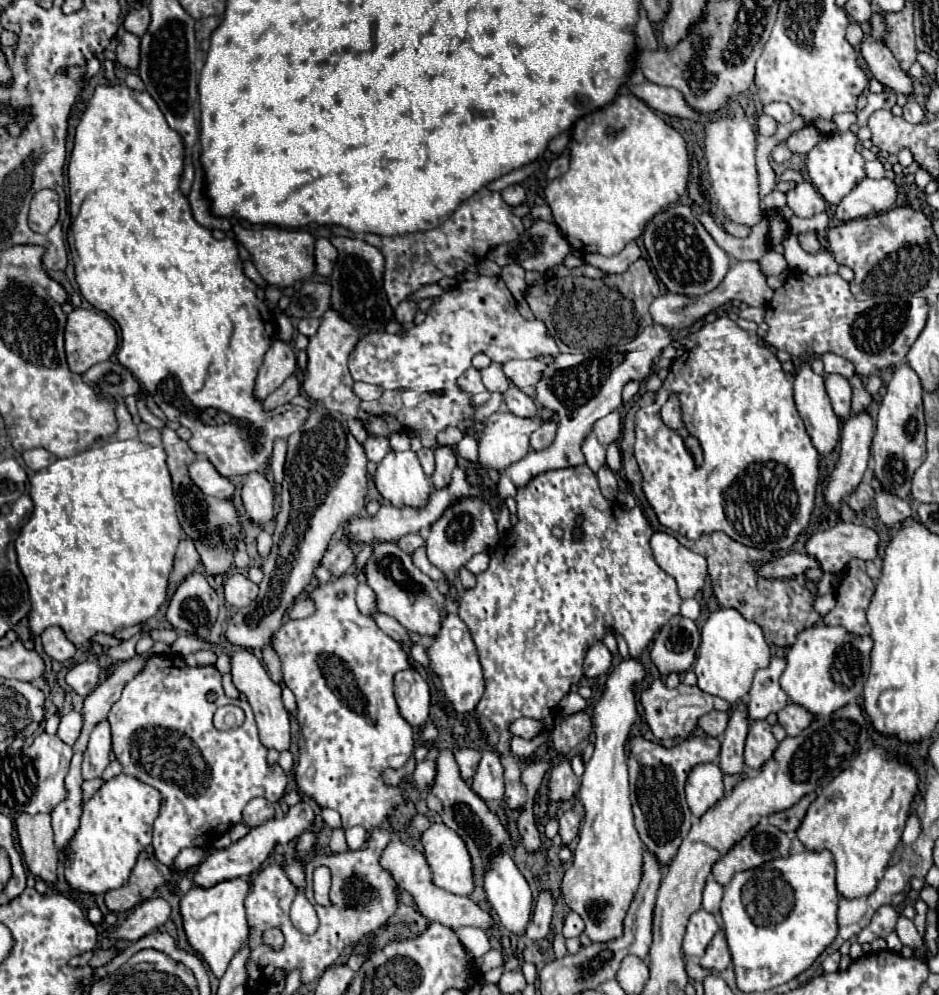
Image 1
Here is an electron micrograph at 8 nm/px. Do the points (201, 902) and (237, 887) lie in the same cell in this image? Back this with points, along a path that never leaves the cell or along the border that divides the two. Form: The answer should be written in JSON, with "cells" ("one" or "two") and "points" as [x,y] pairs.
{"cells":"one","points":[[206,909]]}

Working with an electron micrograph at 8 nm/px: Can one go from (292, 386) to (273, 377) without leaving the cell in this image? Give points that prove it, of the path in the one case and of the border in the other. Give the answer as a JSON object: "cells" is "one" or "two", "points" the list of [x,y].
{"cells":"two","points":[[263,401],[276,388],[279,388],[284,383],[284,380],[287,380],[292,374],[298,374]]}

